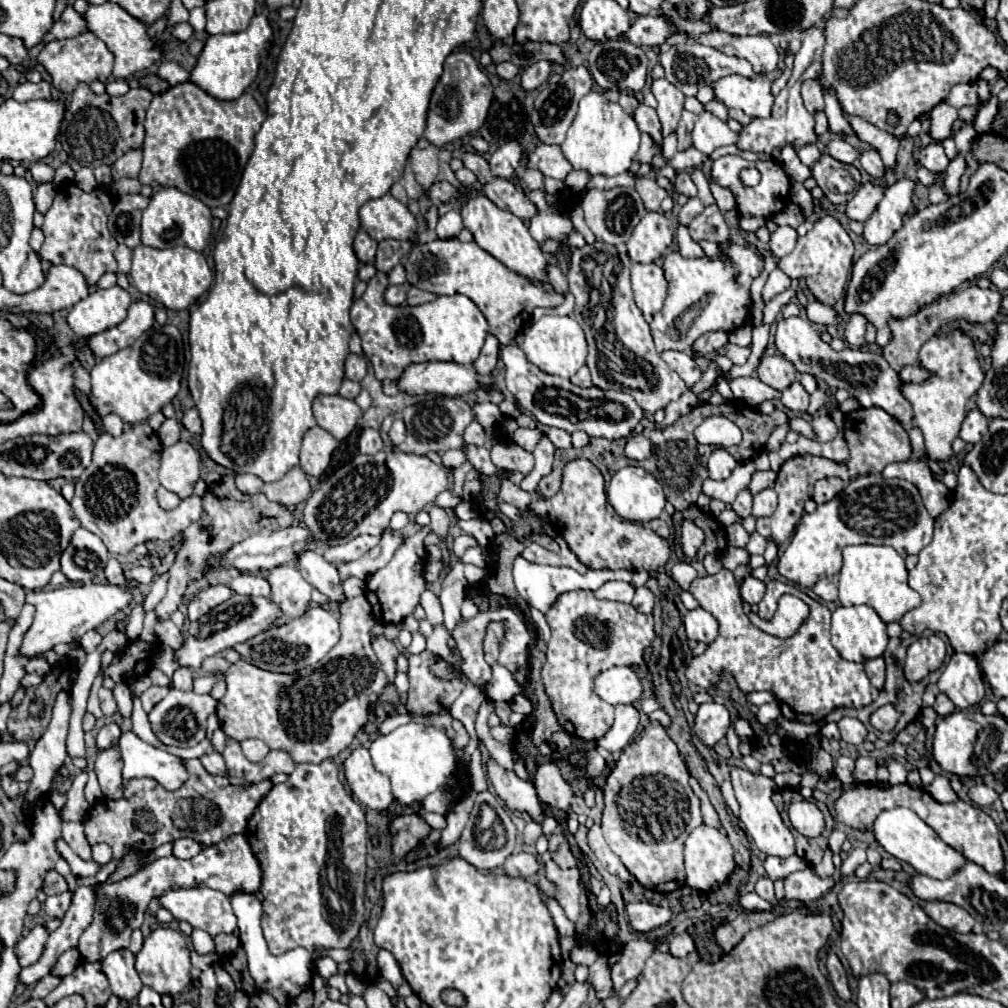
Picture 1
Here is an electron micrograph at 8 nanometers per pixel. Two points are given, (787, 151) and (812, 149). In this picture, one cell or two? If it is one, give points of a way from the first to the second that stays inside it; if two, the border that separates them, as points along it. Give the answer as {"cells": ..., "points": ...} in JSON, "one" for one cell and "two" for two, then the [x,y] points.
{"cells":"two","points":[[796,148],[800,160],[804,164],[806,164],[806,166],[811,167]]}

